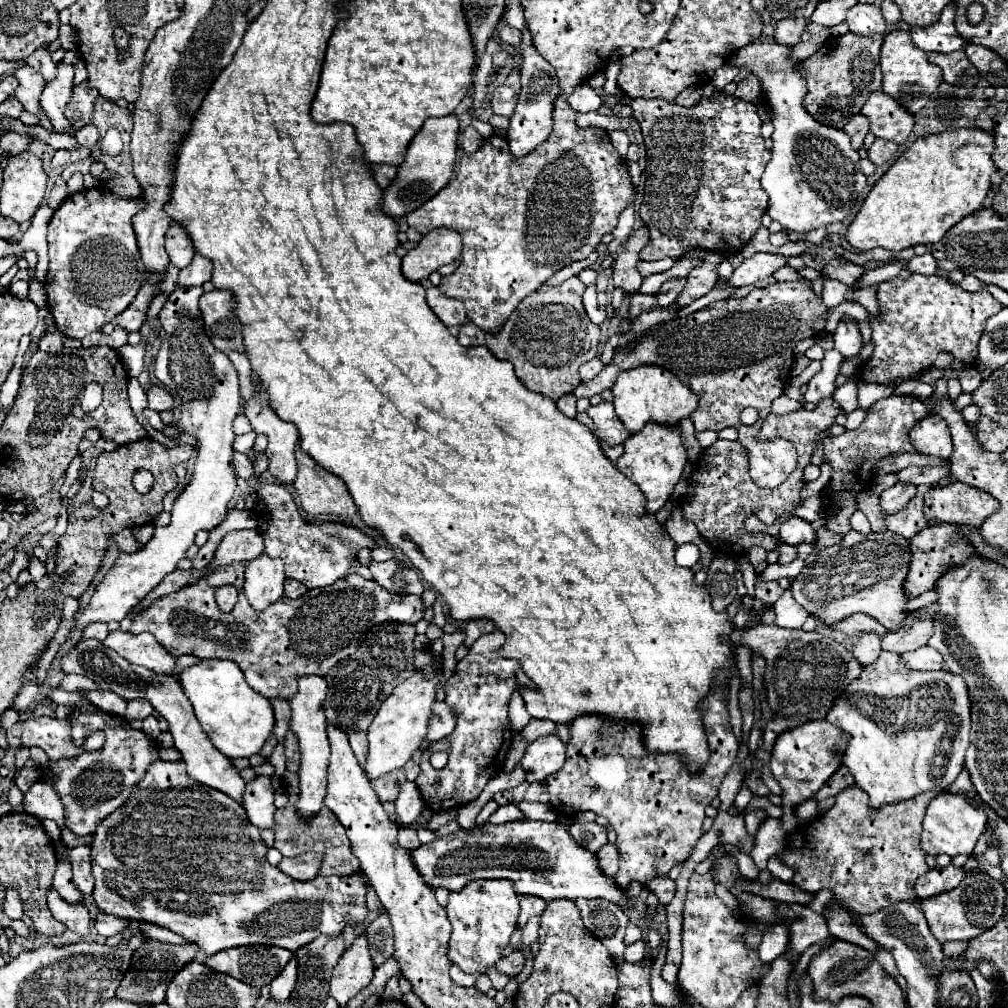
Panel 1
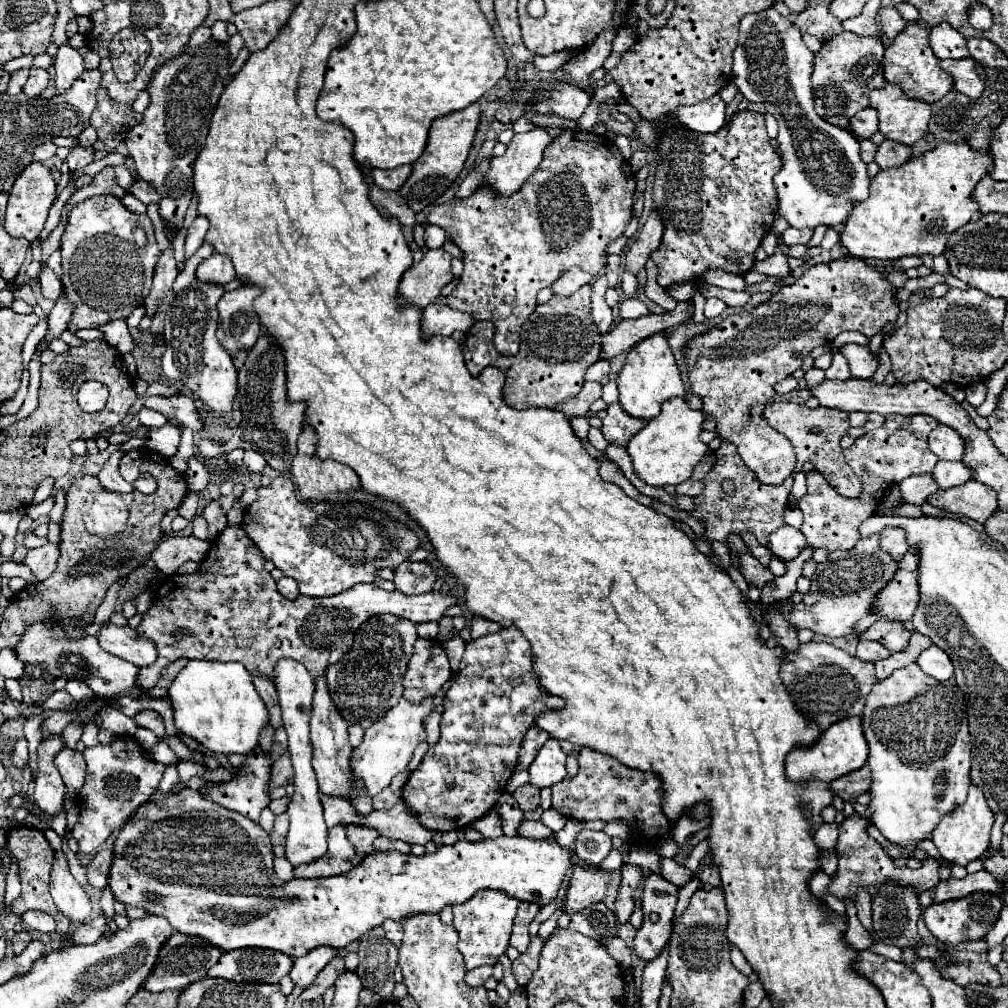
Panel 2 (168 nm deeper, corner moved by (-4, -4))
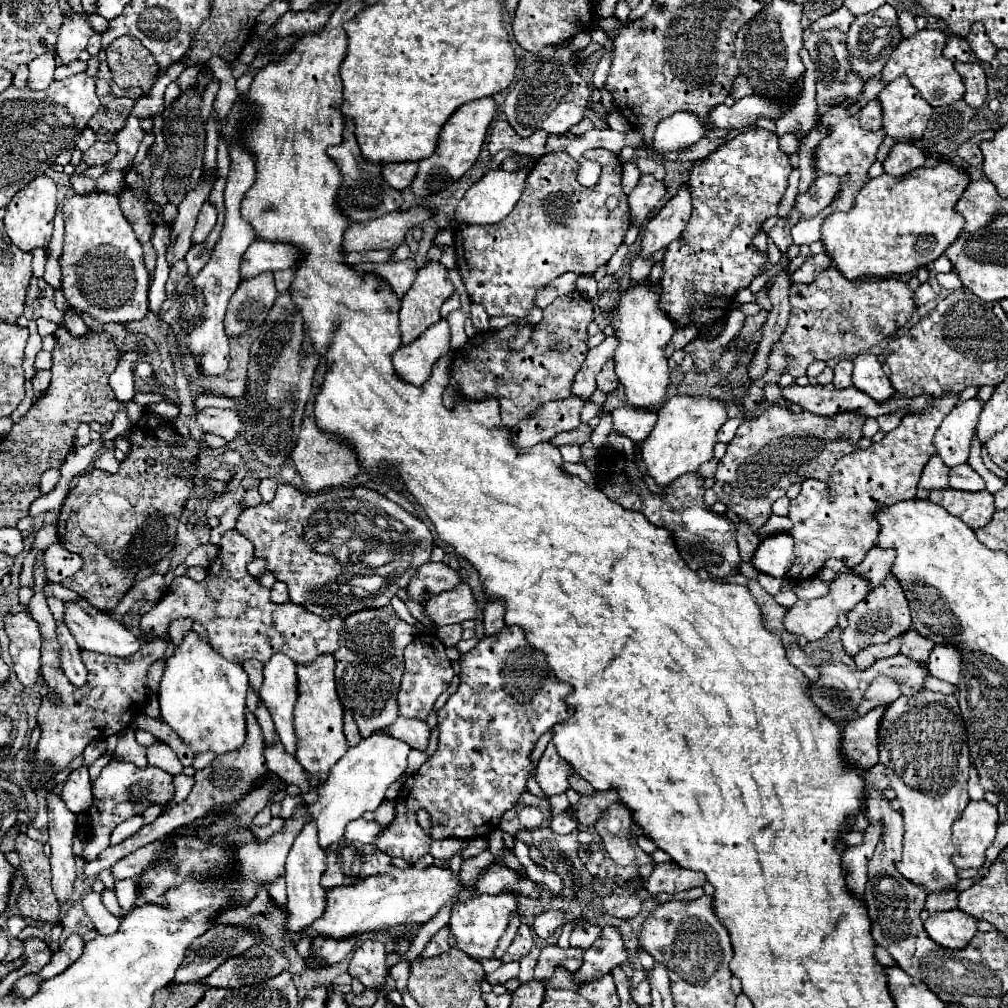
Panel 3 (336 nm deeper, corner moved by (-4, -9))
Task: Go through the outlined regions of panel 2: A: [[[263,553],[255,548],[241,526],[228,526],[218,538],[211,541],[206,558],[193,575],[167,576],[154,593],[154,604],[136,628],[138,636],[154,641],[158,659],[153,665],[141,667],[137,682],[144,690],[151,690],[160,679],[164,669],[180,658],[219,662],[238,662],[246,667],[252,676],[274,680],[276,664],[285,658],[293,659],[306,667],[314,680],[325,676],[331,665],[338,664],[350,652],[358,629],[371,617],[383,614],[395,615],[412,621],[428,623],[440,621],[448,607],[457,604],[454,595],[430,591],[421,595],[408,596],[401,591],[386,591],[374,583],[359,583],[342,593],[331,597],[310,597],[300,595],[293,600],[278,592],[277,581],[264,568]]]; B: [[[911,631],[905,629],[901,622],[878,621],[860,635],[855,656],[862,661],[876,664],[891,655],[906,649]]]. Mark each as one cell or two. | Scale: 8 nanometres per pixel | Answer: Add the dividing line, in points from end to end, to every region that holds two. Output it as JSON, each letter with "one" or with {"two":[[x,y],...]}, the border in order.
{"A":"one","B":{"two":[[859,640],[876,640],[890,652]]}}

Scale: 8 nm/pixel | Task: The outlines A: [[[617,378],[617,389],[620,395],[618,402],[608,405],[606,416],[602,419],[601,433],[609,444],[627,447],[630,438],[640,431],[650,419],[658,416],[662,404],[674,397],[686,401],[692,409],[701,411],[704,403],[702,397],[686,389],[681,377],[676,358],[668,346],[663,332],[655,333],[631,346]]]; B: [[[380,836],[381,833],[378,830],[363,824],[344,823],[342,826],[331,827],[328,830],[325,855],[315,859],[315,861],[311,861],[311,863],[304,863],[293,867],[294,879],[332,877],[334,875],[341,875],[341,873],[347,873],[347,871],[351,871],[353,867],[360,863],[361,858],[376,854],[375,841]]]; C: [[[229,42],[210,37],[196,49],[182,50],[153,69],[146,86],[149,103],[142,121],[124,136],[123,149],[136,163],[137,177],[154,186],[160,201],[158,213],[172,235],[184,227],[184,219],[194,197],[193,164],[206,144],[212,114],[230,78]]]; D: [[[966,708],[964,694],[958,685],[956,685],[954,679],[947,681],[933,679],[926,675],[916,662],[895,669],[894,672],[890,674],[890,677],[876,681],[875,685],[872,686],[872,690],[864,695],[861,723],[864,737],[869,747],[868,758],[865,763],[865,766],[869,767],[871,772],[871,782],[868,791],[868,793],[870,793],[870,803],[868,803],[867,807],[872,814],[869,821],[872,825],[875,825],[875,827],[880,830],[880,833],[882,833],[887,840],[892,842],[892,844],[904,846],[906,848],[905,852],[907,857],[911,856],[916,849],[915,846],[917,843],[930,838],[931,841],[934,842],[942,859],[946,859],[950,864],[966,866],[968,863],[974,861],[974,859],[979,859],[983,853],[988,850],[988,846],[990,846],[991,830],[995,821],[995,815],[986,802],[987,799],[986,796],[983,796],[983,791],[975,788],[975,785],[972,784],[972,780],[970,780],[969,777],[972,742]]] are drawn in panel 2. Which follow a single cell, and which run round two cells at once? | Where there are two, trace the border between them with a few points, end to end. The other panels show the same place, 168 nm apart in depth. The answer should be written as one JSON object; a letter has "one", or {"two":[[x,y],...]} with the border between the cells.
{"A":{"two":[[618,402],[628,415],[646,421]]},"B":{"two":[[341,827],[345,830],[345,837],[348,842],[360,858]]},"C":"one","D":{"two":[[971,783],[965,798],[935,825],[931,831],[930,838]]}}

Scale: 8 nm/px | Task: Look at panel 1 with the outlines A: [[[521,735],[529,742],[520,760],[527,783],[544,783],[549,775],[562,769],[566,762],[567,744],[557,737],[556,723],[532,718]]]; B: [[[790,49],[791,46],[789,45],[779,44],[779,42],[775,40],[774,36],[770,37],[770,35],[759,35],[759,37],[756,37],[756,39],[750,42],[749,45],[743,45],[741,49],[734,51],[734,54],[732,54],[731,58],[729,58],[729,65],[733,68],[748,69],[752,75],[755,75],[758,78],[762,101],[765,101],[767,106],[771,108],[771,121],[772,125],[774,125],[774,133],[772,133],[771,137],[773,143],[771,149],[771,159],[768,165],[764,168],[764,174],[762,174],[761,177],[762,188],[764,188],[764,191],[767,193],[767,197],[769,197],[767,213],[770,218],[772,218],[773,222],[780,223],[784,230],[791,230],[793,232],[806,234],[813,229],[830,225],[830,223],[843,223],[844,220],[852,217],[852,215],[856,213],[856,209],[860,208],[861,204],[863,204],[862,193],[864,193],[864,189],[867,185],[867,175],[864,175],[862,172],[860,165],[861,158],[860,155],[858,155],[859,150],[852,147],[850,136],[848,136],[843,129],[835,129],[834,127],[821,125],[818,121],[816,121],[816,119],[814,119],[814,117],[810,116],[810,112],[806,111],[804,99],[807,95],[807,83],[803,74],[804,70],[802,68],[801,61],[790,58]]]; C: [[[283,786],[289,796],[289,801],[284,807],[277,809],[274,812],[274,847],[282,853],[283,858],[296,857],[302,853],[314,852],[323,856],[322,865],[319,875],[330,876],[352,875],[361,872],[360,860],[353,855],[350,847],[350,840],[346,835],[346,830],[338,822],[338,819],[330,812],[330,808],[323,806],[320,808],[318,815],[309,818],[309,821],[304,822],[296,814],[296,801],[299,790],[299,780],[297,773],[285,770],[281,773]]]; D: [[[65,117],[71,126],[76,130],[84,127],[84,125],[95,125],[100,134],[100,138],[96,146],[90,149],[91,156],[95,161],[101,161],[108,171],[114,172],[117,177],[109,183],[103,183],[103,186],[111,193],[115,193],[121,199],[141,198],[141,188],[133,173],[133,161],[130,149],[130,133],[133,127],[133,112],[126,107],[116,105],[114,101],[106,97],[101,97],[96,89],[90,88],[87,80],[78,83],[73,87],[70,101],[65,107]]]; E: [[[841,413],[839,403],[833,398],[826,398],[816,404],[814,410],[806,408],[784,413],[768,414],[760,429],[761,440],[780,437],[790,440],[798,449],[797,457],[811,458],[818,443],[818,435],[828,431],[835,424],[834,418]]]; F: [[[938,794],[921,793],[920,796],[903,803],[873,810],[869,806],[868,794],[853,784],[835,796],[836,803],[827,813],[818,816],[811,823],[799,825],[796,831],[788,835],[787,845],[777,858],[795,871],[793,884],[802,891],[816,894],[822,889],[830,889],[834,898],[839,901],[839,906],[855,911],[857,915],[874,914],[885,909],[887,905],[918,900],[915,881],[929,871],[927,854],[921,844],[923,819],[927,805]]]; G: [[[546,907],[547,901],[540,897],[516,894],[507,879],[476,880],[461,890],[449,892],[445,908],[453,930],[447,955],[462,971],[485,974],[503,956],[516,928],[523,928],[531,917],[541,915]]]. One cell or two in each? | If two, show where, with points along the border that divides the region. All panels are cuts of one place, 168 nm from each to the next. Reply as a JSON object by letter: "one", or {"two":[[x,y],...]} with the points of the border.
{"A":{"two":[[556,734],[542,735],[529,742]]},"B":"one","C":"one","D":{"two":[[98,94],[93,101],[93,110],[90,115],[91,123]]},"E":"one","F":"one","G":{"two":[[518,894],[519,912],[515,921],[516,927]]}}

